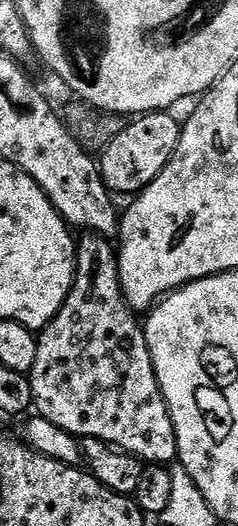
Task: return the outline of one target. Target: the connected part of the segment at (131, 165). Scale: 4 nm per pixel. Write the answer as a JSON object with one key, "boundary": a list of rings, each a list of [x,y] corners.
{"boundary":[[[152,111],[132,118],[97,159],[99,174],[103,176],[103,184],[108,191],[126,197],[134,197],[144,191],[159,176],[161,169],[169,165],[179,144],[180,130],[180,120],[175,120],[171,113]]]}

